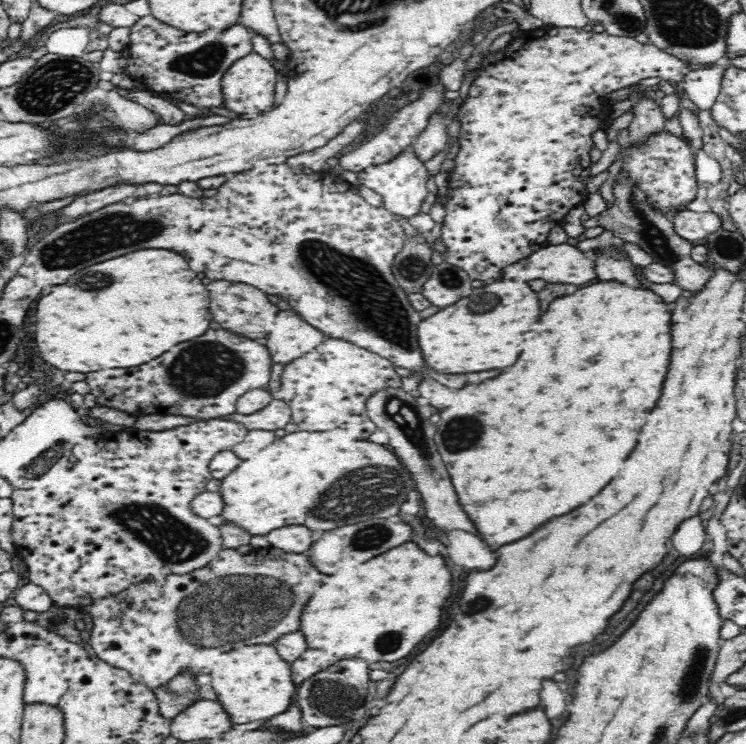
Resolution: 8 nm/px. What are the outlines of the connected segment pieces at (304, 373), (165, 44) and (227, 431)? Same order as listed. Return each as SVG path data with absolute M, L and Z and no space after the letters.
M330 337L312 354L295 358L284 365L280 378L280 389L275 394L275 398L286 401L286 404L291 408L291 422L297 424L300 430L324 432L337 429L354 439L368 439L377 426L367 415L366 400L378 390L401 388L402 379L394 367L394 364L386 357L366 350L366 348L360 348L346 340Z
M149 15L130 27L129 37L129 45L121 52L126 60L124 72L168 102L179 100L200 109L225 105L221 78L234 62L254 52L251 30L240 24L224 32L185 32Z
M200 419L194 420L184 426L176 426L170 430L160 432L138 430L134 427L124 428L121 431L106 431L100 434L97 441L97 453L90 456L88 460L74 461L74 465L66 472L64 480L58 486L47 486L45 488L30 488L30 490L14 489L10 500L14 503L14 520L12 523L12 539L15 545L15 554L24 560L28 567L29 582L44 588L50 595L54 606L59 608L71 608L76 611L90 605L94 600L106 598L106 596L118 594L126 590L130 584L138 584L147 580L149 576L154 578L167 577L169 574L188 574L189 572L204 568L213 558L218 556L222 548L222 537L218 525L212 524L209 519L198 516L190 502L206 492L206 485L209 484L212 476L208 462L214 454L222 450L232 450L236 444L240 444L248 434L248 428L234 420Z

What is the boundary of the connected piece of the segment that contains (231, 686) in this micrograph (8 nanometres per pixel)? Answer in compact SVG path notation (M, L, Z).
M273 644L237 645L224 649L207 681L230 715L232 724L258 722L282 714L290 708L290 700L296 695L290 663L278 656Z

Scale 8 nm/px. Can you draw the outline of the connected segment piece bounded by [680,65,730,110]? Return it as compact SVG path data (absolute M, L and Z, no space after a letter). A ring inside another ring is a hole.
M714 66L688 71L682 80L684 94L696 104L699 110L711 110L721 89L721 80L727 66Z

